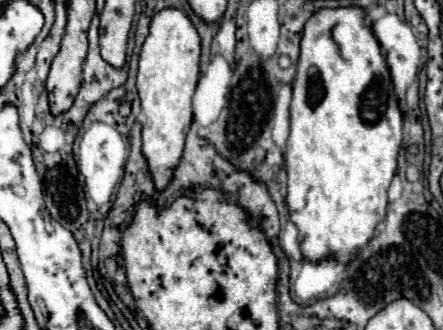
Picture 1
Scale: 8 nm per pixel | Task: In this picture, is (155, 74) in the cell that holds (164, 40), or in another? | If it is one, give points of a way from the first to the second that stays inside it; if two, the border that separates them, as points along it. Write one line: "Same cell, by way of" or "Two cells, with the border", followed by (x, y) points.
Same cell, by way of (162, 57)

